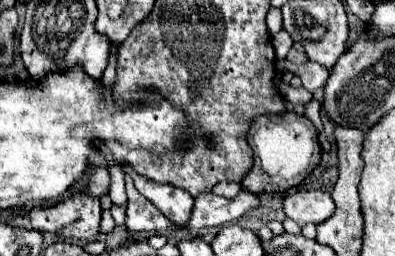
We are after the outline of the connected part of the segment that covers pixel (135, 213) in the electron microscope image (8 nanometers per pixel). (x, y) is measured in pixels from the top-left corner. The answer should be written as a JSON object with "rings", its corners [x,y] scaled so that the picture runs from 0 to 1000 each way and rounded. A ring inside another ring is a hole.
{"rings":[[[316,680],[316,734],[324,758],[319,883],[329,898],[390,914],[390,906],[415,906],[441,891],[441,875],[425,852],[415,852],[415,836],[405,836],[405,820],[339,734],[339,711],[324,680]]]}

